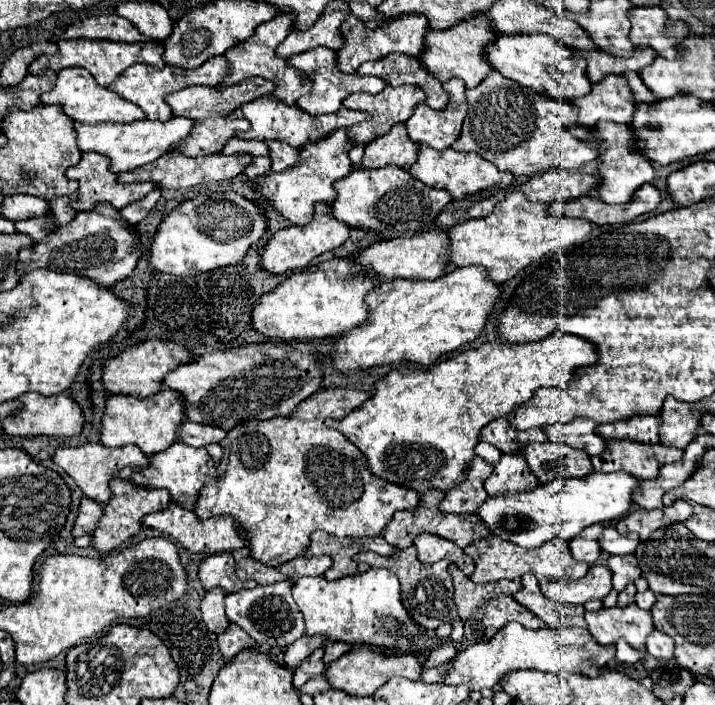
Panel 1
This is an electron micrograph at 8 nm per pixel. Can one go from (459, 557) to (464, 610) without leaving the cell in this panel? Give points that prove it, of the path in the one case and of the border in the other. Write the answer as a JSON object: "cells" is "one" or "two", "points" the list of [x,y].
{"cells":"two","points":[[450,563],[455,563],[461,569],[461,572],[465,574],[465,576],[470,577]]}

